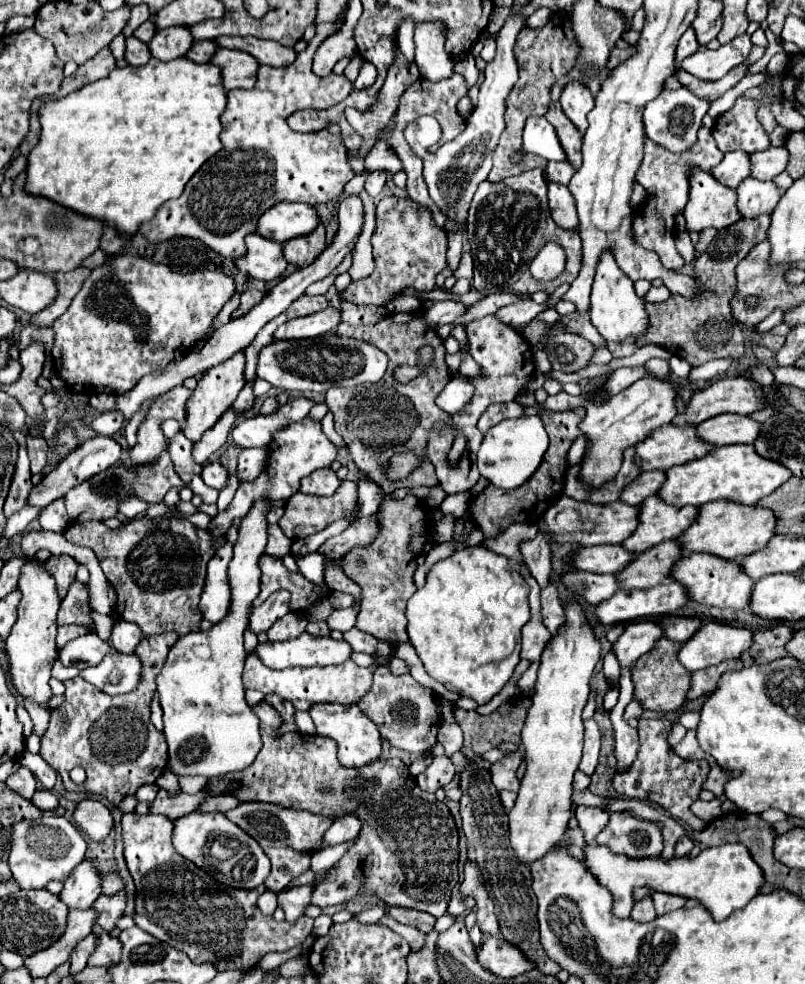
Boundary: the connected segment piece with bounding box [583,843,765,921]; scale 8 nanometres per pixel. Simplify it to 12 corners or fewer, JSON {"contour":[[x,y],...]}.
{"contour":[[741,843],[631,859],[585,845],[587,871],[629,917],[633,889],[697,899],[715,921],[759,895]]}

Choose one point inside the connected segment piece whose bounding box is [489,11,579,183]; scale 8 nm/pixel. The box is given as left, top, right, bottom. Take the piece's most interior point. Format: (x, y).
(544, 55)

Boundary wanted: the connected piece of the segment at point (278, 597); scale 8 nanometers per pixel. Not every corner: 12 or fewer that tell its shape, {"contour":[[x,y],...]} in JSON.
{"contour":[[271,593],[253,607],[249,629],[267,631],[289,613],[289,593]]}

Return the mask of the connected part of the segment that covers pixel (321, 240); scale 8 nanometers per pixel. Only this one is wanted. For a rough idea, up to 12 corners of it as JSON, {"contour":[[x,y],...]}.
{"contour":[[325,227],[285,241],[283,257],[305,267],[325,249]]}

